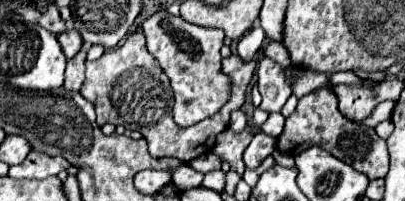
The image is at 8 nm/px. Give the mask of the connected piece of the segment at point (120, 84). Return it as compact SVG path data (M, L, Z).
M131 33L123 45L115 49L107 49L97 61L87 61L87 71L85 71L85 83L81 87L81 95L95 105L97 111L97 123L113 123L113 125L123 125L125 129L131 131L141 131L143 137L149 143L149 153L153 157L177 157L181 161L191 161L199 155L211 153L215 147L216 137L227 129L229 125L229 115L233 109L239 109L245 101L245 89L253 77L253 69L257 65L259 55L263 53L265 45L273 43L271 37L263 39L261 49L251 61L243 61L239 55L231 55L223 59L223 69L233 77L233 89L235 97L229 99L229 103L215 115L213 119L203 119L195 123L193 127L179 127L175 125L171 117L171 105L173 105L173 91L169 85L167 75L159 67L157 59L147 51L145 47L145 37L143 33Z

